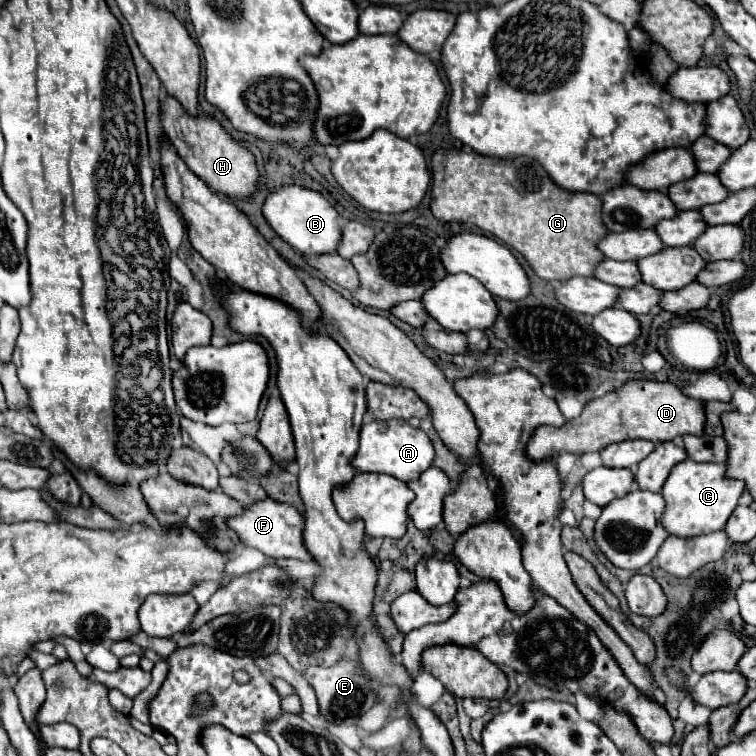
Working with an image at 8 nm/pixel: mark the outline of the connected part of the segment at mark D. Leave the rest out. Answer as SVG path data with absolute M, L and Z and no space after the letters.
M628 380L620 388L608 392L606 396L594 398L584 412L568 420L562 428L540 426L530 438L526 450L532 460L552 458L560 452L598 452L608 444L627 439L646 439L658 444L674 440L676 436L702 436L706 424L704 402L686 396L676 384L670 382L650 382L650 380Z

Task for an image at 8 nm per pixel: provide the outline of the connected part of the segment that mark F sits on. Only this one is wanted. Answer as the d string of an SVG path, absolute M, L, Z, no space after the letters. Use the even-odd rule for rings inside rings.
M264 498L262 502L252 502L248 508L244 508L240 516L228 518L226 524L230 526L230 530L236 532L244 546L252 546L270 558L298 558L304 562L312 562L310 554L302 544L302 522L304 518L296 512L296 508L286 506L282 502L274 502L272 498Z

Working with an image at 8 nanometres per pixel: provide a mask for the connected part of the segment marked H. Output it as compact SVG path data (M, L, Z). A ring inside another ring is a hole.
M168 96L160 102L160 118L164 126L164 134L176 148L178 156L186 162L186 166L204 180L210 188L220 194L244 198L256 190L256 160L252 152L238 140L234 140L212 116L190 116L174 96Z

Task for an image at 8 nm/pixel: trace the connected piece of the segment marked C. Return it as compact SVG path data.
M686 458L672 468L662 488L662 496L666 500L662 524L670 534L680 538L692 538L722 530L744 490L744 482L726 478L726 464L696 464L694 460Z

